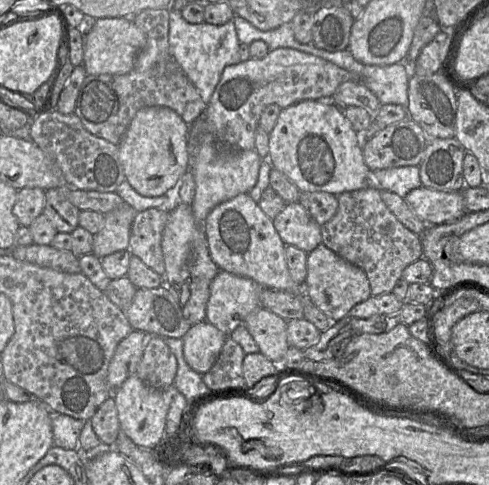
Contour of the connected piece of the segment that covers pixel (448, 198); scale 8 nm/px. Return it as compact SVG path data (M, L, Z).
M421 186L411 190L404 199L427 225L451 223L468 212L461 191L438 191Z

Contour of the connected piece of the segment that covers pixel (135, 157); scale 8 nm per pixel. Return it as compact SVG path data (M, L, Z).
M144 107L137 111L118 145L118 157L125 179L140 195L174 195L182 175L190 170L188 134L190 125L168 107Z

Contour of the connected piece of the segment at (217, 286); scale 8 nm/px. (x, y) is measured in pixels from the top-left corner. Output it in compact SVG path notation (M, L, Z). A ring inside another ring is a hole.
M219 270L210 284L206 321L226 336L260 307L261 287L253 280Z

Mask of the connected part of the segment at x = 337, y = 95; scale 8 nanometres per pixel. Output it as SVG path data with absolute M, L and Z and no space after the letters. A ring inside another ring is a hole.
M347 81L342 83L332 96L332 101L340 108L348 106L362 107L376 113L381 107L377 96L361 81Z

